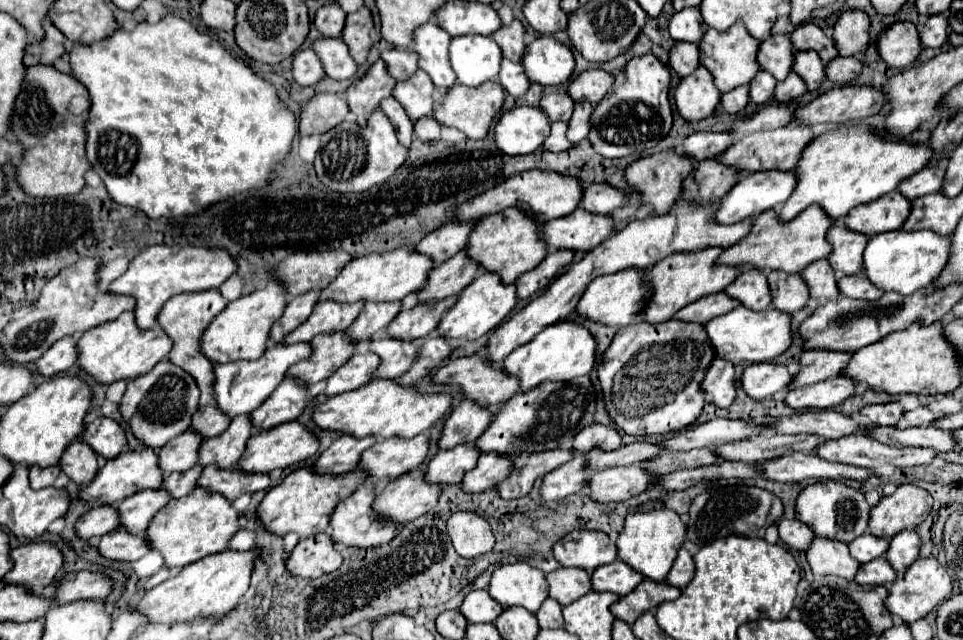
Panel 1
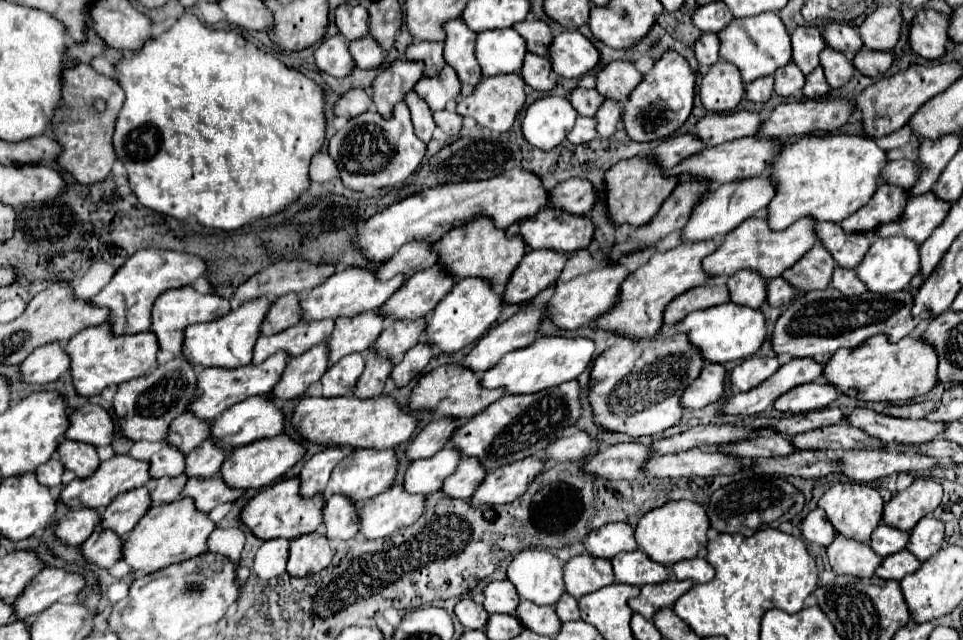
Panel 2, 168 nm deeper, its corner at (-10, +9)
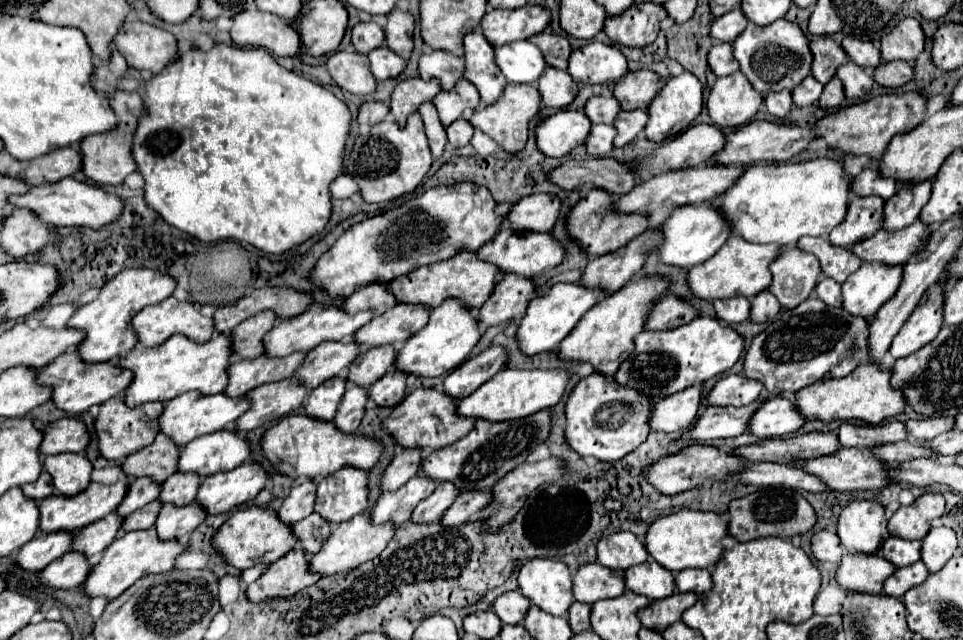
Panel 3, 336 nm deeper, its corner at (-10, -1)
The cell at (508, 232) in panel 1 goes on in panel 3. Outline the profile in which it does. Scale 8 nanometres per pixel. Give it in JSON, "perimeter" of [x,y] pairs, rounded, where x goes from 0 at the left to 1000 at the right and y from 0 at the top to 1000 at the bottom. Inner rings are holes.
{"perimeter":[[[478,394],[467,406],[438,416],[422,431],[413,431],[405,438],[403,447],[405,447],[405,456],[409,456],[411,472],[417,472],[417,475],[440,475],[444,481],[453,481],[463,466],[474,466],[484,481],[490,484],[490,481],[498,481],[507,469],[515,438],[517,438],[517,419],[513,413],[505,413],[496,406],[492,394]]]}

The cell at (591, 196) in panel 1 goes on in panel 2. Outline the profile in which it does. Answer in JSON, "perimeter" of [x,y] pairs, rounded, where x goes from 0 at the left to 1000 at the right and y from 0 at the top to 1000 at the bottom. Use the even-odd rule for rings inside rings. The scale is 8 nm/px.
{"perimeter":[[[592,278],[571,300],[571,322],[586,325],[592,334],[609,334],[617,325],[621,300],[613,281]]]}

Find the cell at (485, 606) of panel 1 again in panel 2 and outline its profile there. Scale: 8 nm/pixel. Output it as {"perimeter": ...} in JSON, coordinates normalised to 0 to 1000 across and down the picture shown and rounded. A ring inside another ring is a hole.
{"perimeter":[[[509,909],[503,919],[503,950],[507,959],[534,959],[536,947],[540,941],[540,931],[536,928],[532,909]]]}

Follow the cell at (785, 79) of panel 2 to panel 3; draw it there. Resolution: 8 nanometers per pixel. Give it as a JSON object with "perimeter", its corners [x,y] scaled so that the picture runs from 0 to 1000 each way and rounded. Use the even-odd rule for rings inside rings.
{"perimeter":[[[839,119],[837,125],[833,125],[833,131],[829,131],[822,141],[825,150],[825,163],[827,166],[843,166],[849,159],[849,150],[854,147],[854,131],[849,131],[849,125],[845,125],[845,119]]]}

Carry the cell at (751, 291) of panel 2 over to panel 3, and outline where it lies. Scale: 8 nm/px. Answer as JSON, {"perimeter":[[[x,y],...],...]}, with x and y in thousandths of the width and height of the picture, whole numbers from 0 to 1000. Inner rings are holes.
{"perimeter":[[[771,463],[756,466],[756,469],[744,469],[741,484],[744,484],[746,500],[754,503],[756,509],[762,509],[762,506],[768,506],[768,503],[777,500],[779,472],[775,466],[771,466]]]}

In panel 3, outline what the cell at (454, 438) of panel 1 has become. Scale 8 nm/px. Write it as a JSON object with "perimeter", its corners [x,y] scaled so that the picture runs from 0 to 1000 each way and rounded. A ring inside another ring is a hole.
{"perimeter":[[[434,700],[426,703],[413,703],[405,722],[405,728],[399,734],[395,747],[395,766],[405,769],[413,766],[417,756],[422,756],[428,744],[434,738],[434,725],[438,722],[438,706]]]}

